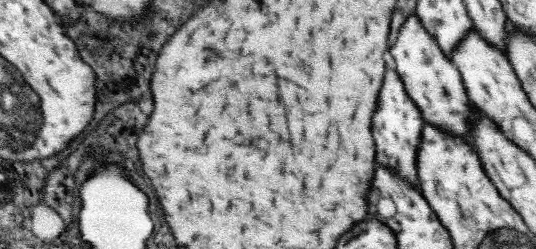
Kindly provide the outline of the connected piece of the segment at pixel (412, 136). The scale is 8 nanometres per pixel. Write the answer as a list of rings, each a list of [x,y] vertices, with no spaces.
[[[385,69],[382,88],[378,92],[378,110],[372,116],[372,138],[376,144],[376,164],[393,170],[396,177],[407,180],[420,190],[417,179],[417,148],[420,142],[423,118],[416,105],[409,99],[397,73]]]

